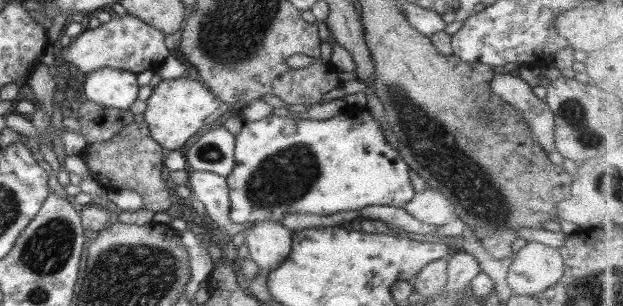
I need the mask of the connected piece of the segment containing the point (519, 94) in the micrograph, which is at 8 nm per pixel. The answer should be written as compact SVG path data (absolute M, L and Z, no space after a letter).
M508 72L495 74L491 88L496 95L524 114L538 143L547 154L556 149L554 114L545 101L534 95L532 87L525 80Z

